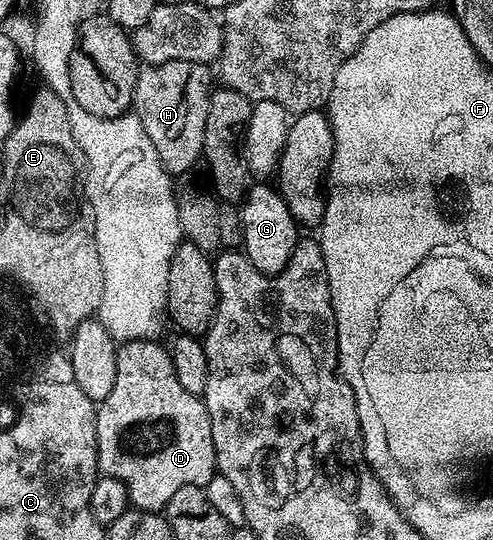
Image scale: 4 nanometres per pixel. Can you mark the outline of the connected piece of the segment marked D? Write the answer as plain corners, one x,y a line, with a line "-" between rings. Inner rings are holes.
151,339
127,341
118,345
116,383
112,383
112,391
96,409
99,470
105,476
120,479
126,488
129,504
136,509
146,509
149,513
165,510
168,499
172,499
180,487
205,487
216,476
212,423
205,400
180,387
180,379
176,379
176,367
172,367
169,348
158,343

